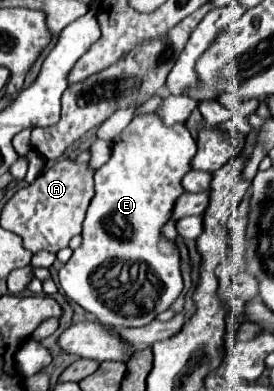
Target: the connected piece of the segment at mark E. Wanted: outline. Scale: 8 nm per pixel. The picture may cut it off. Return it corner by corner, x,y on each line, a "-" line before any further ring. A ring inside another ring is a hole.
149,113
149,115
143,115
143,117
135,117
119,135
119,139
113,141
113,149
111,149
111,159
95,171
95,197
87,209
87,215
85,215
85,221
83,221
83,231
81,231
81,245
73,251
73,257
61,267
59,271
59,285
61,289
65,291
65,295
75,301
77,305
81,305
85,311
93,313
103,325
109,325
109,327
143,327
147,323
151,323
159,313
163,313
165,309
171,307
171,303
181,295
183,291
183,279
181,279
181,257
179,257
179,249
175,249
171,255
163,255
159,249
157,249
157,243
163,239
161,235
161,229
163,225
171,219
171,211
173,211
173,205
175,201
185,193
183,187
181,187
181,179
183,175
191,169
191,159
195,157
195,151
197,151
197,145
191,137
191,133
187,131
185,125
173,125
173,127
165,127
161,123
161,119
155,115
155,113

